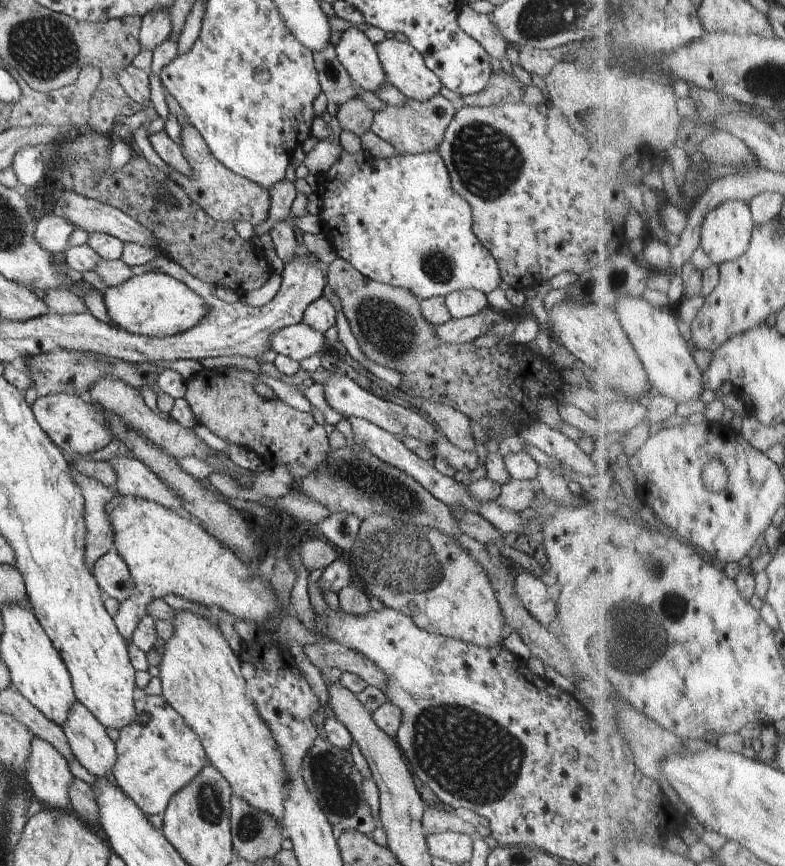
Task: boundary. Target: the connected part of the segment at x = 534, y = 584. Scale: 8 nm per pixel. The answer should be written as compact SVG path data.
M528 571L518 573L514 577L512 588L515 588L516 596L524 604L524 608L545 627L557 618L556 603L550 599L547 586L540 576L534 576Z

